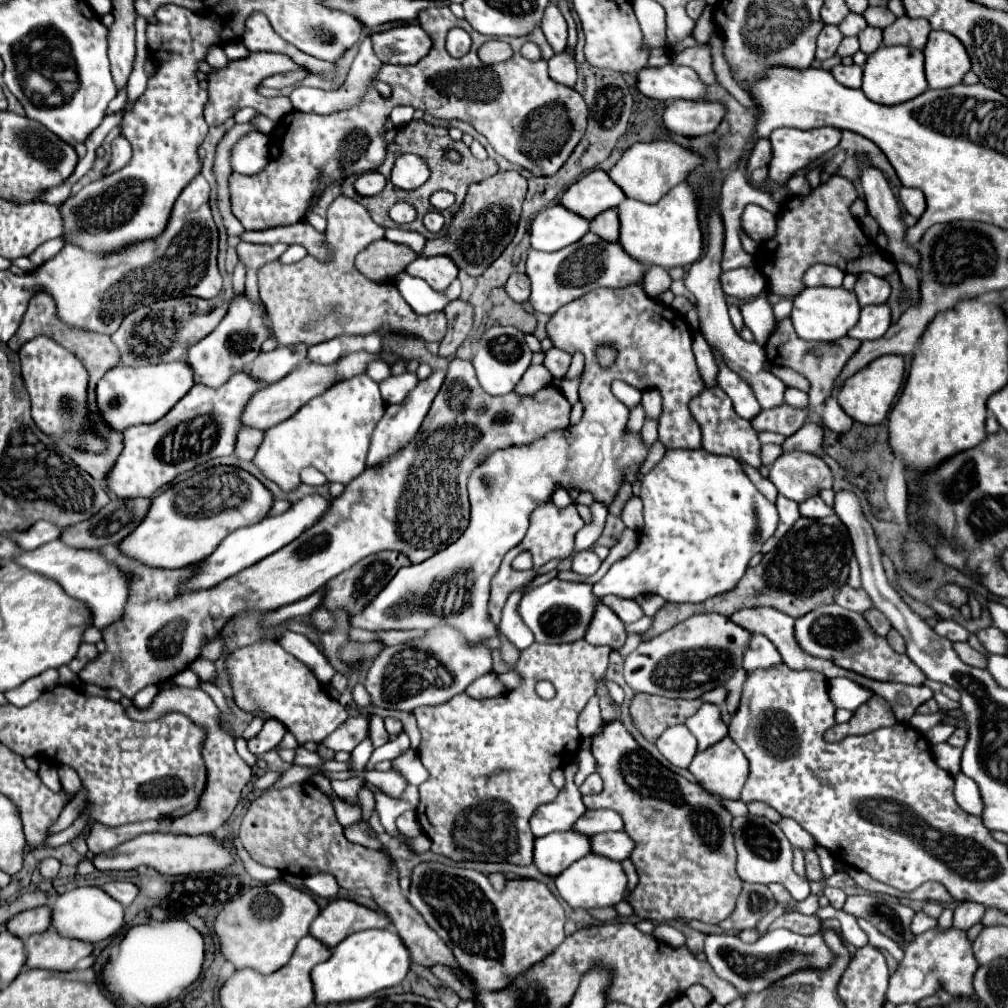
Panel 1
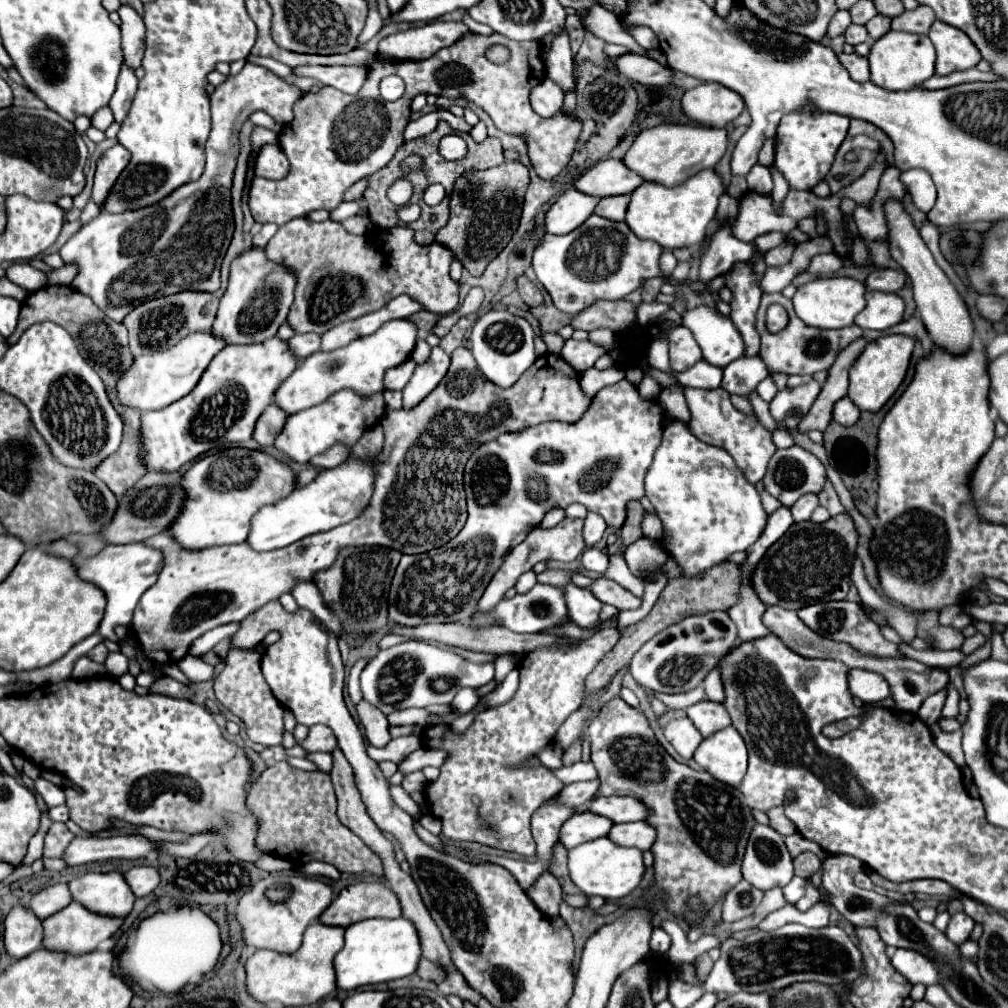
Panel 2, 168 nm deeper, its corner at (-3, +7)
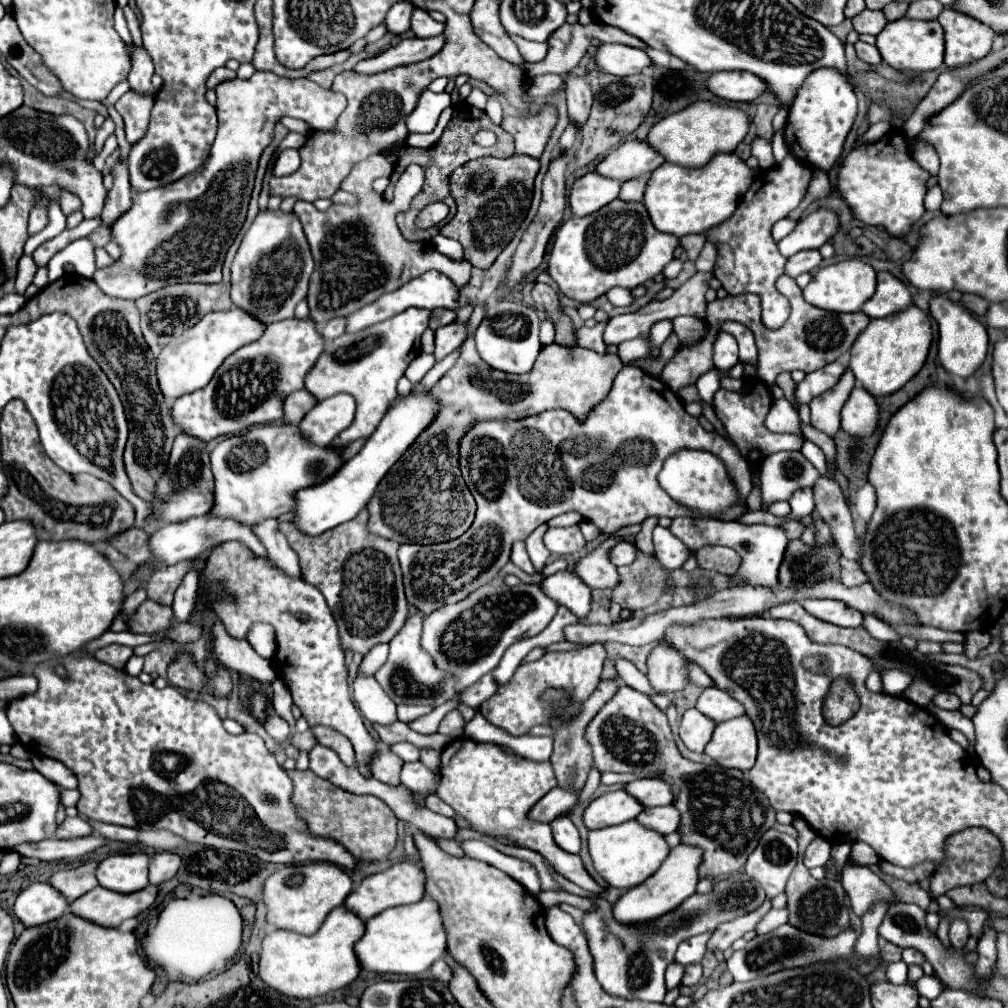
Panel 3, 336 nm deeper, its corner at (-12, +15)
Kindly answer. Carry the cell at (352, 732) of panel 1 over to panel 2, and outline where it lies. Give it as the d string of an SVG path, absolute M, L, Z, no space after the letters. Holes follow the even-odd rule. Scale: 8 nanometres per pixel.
M317 724L317 726L309 728L309 734L301 742L301 748L305 752L331 752L337 748L337 740L327 726Z

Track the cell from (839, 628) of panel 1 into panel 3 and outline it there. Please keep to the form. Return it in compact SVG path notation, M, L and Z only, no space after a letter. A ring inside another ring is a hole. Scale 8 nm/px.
M808 598L802 602L804 610L810 612L812 616L836 624L836 626L844 626L844 628L858 628L864 622L862 612L850 608L848 604L840 602L840 600L830 600L830 598Z

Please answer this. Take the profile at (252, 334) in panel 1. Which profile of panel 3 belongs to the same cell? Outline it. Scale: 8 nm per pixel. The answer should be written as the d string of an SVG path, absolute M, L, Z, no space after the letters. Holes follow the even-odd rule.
M264 210L246 232L232 262L232 302L262 324L292 318L296 304L306 300L312 270L314 260L300 220L280 210Z

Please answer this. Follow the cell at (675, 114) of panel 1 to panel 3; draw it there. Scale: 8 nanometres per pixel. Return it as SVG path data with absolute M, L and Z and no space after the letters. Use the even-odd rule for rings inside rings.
M736 70L714 72L706 80L706 86L714 96L728 102L754 102L766 90L766 84L758 76L752 76L748 72L736 72Z

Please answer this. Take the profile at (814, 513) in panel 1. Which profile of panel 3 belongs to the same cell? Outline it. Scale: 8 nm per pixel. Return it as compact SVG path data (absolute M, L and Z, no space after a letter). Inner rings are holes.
M802 488L800 492L794 492L794 496L788 500L792 506L792 512L786 518L778 518L780 524L786 522L800 522L804 516L810 516L814 512L814 494L812 488Z

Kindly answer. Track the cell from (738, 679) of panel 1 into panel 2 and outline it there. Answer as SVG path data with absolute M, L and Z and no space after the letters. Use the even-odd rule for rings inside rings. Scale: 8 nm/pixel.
M711 670L707 674L707 678L703 680L703 688L709 700L713 702L723 702L725 700L725 692L723 692L723 684L721 684L721 674L717 670Z

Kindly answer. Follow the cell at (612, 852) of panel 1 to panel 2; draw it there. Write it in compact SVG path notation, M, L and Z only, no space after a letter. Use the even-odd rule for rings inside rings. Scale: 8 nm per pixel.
M627 822L615 824L609 832L609 838L619 846L635 846L639 850L649 850L657 838L657 832L647 822Z

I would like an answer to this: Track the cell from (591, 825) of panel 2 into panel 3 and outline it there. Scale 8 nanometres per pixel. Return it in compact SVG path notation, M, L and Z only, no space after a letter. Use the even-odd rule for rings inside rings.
M622 790L602 794L600 798L592 800L584 812L584 824L588 830L598 830L606 826L616 826L626 820L634 820L642 812L642 804L632 800Z

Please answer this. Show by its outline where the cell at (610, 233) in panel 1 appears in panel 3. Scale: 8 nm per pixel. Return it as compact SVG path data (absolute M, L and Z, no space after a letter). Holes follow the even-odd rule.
M640 176L640 178L636 178L636 180L624 182L622 188L620 188L618 198L624 200L624 202L640 202L642 196L644 196L644 188L646 188L648 178L650 178L650 176Z

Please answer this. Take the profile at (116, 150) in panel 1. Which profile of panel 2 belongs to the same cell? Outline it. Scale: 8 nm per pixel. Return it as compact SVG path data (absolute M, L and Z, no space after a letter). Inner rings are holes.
M115 144L109 148L99 160L97 160L97 172L95 172L95 184L93 184L93 200L99 208L103 208L115 180L123 172L123 168L129 164L131 154L121 144Z

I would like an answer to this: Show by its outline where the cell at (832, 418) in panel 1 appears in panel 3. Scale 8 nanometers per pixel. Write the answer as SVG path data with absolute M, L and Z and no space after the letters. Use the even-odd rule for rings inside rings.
M856 386L842 408L842 430L852 432L852 436L868 436L874 432L878 422L878 406L872 394Z

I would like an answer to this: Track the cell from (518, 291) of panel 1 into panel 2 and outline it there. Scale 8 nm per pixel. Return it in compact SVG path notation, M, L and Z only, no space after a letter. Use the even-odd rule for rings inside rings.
M527 276L517 278L517 290L519 290L523 302L525 302L529 308L535 308L535 306L541 306L541 304L543 304L543 294L539 292L539 288L537 288Z

